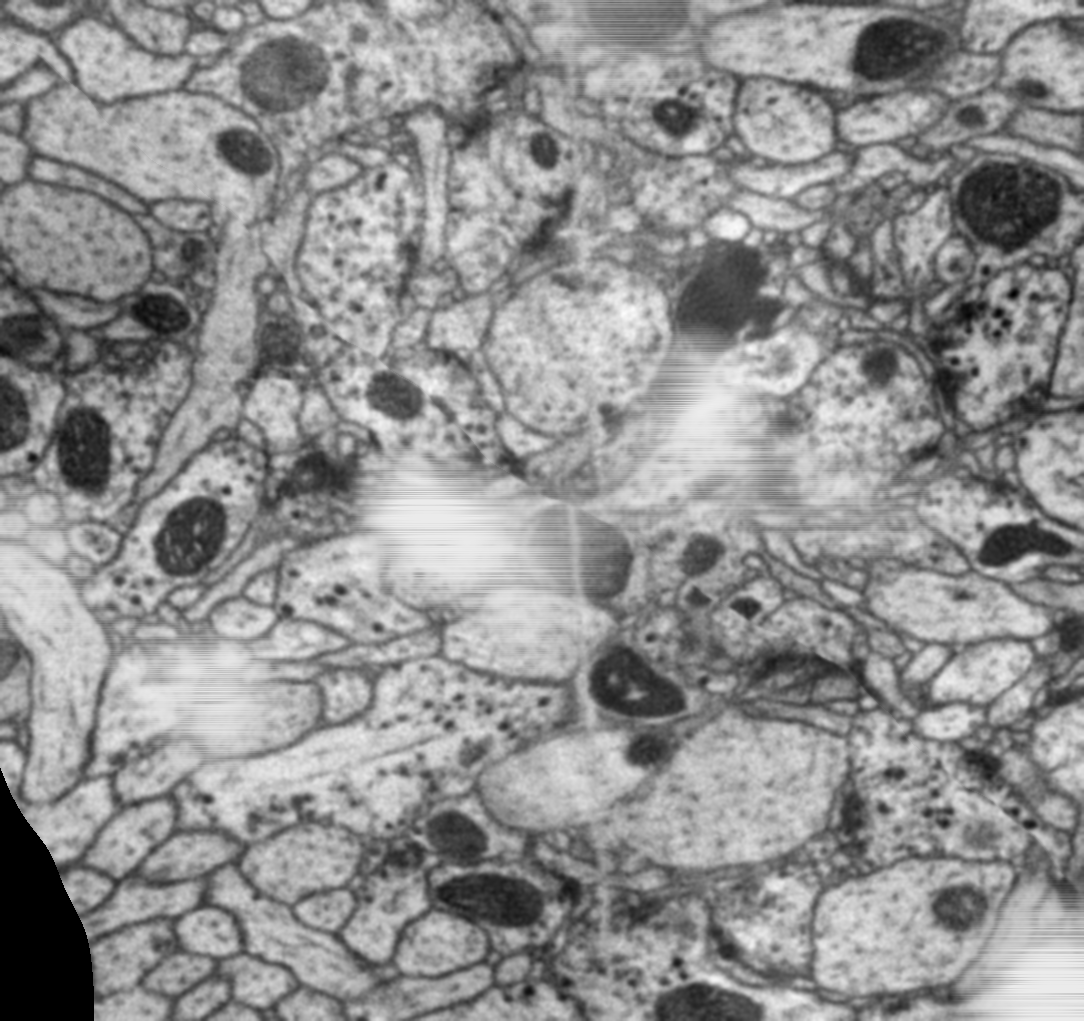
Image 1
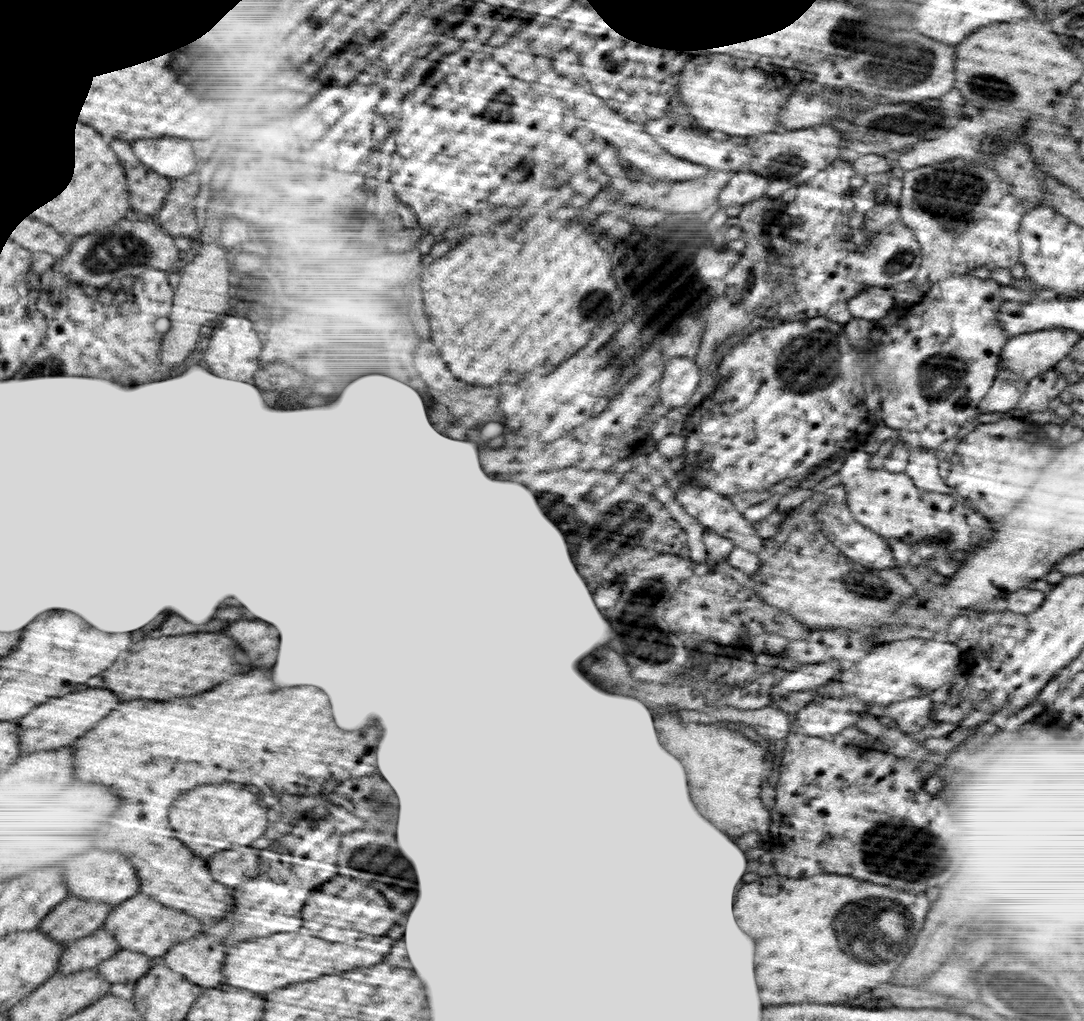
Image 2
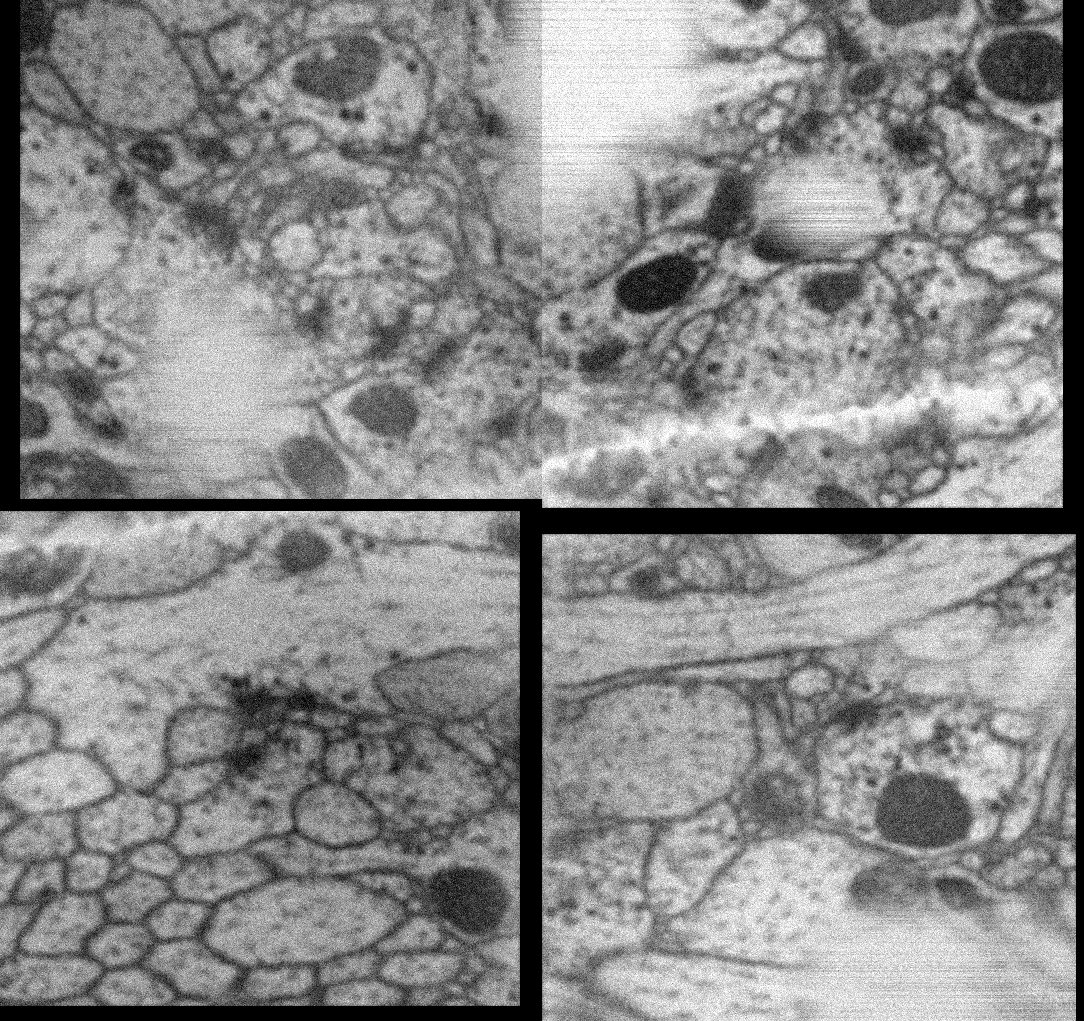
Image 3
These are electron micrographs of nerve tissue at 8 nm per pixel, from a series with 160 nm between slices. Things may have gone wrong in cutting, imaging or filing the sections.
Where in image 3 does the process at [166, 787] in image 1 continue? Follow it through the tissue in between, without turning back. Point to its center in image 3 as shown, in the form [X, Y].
[3, 646]

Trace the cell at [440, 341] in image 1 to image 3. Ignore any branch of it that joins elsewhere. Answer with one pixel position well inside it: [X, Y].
[407, 208]

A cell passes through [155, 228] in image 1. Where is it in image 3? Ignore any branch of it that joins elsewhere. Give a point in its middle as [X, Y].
[204, 75]

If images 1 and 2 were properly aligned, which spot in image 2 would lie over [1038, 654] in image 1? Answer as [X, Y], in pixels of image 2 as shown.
[949, 654]

